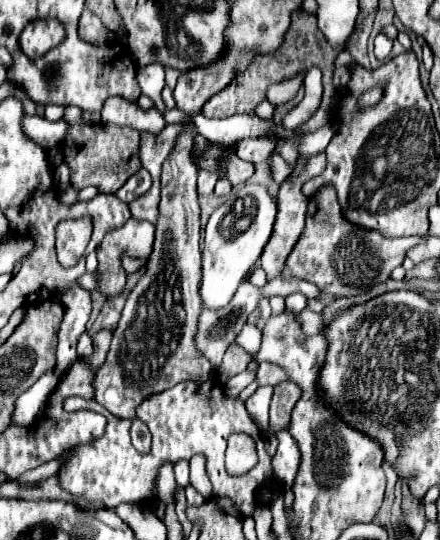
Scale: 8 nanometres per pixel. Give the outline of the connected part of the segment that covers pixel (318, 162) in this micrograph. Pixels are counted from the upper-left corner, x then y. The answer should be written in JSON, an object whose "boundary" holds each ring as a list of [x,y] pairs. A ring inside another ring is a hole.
{"boundary":[[[315,153],[307,159],[303,171],[297,175],[297,177],[289,177],[285,179],[281,185],[279,185],[279,193],[277,193],[277,203],[279,203],[279,213],[277,213],[277,221],[275,221],[275,227],[273,227],[273,235],[269,239],[269,243],[265,245],[265,251],[259,259],[259,265],[263,267],[263,271],[267,273],[267,279],[275,279],[279,277],[281,273],[281,267],[285,265],[285,259],[289,255],[289,251],[293,249],[293,245],[297,243],[297,239],[301,237],[303,233],[303,227],[305,227],[305,215],[307,215],[307,203],[309,199],[301,193],[301,185],[309,179],[313,179],[315,175],[319,175],[321,171],[325,169],[325,153]]]}

